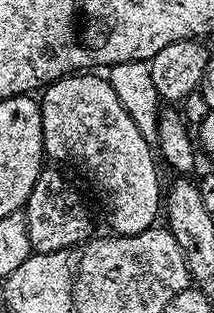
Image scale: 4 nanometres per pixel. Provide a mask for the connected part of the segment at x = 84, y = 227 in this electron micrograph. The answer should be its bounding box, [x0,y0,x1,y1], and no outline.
[22,168,93,253]

